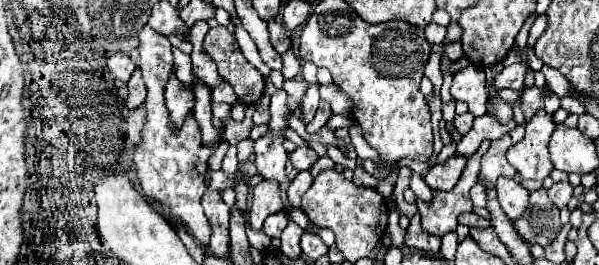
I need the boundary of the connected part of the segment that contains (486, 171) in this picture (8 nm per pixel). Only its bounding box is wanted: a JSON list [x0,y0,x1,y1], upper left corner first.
[480,126,524,186]

